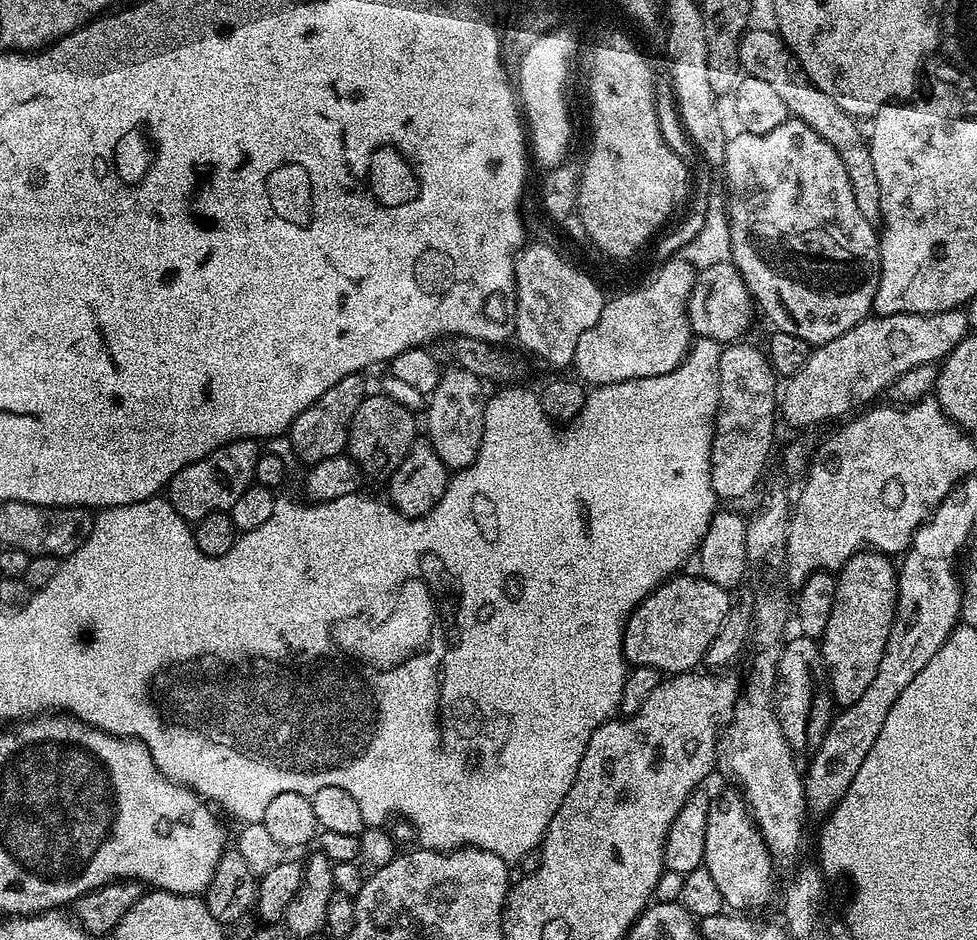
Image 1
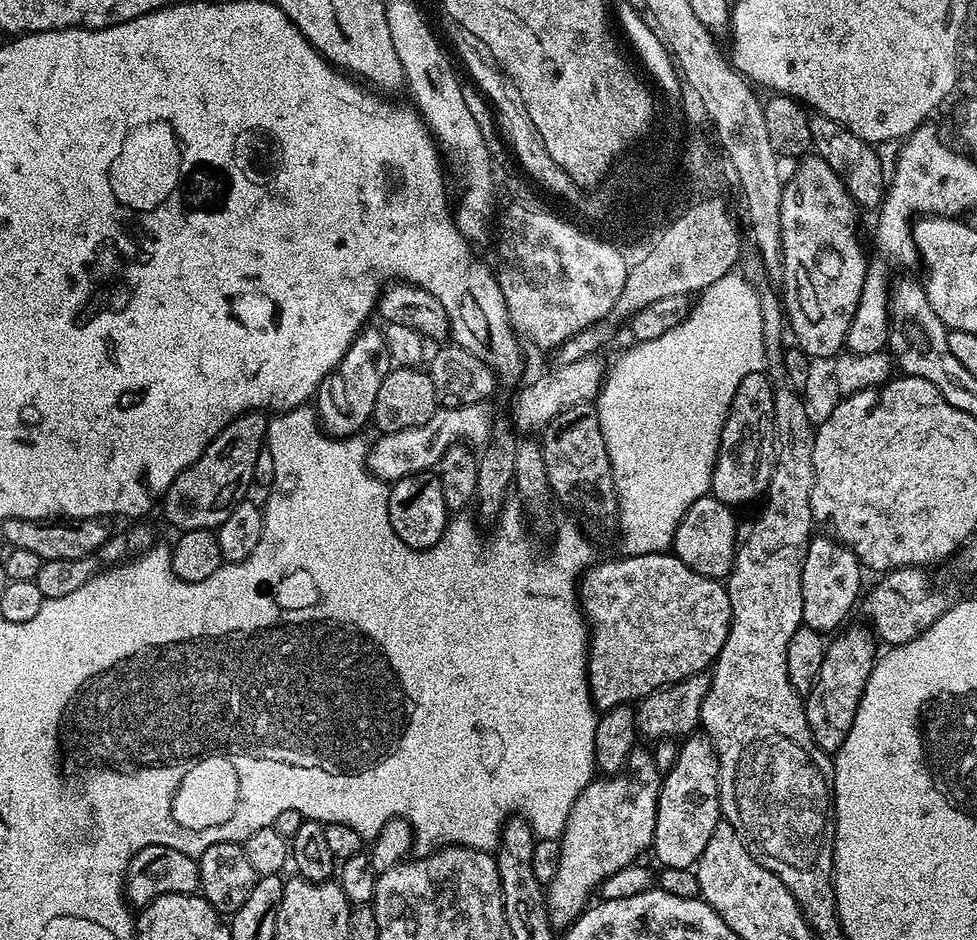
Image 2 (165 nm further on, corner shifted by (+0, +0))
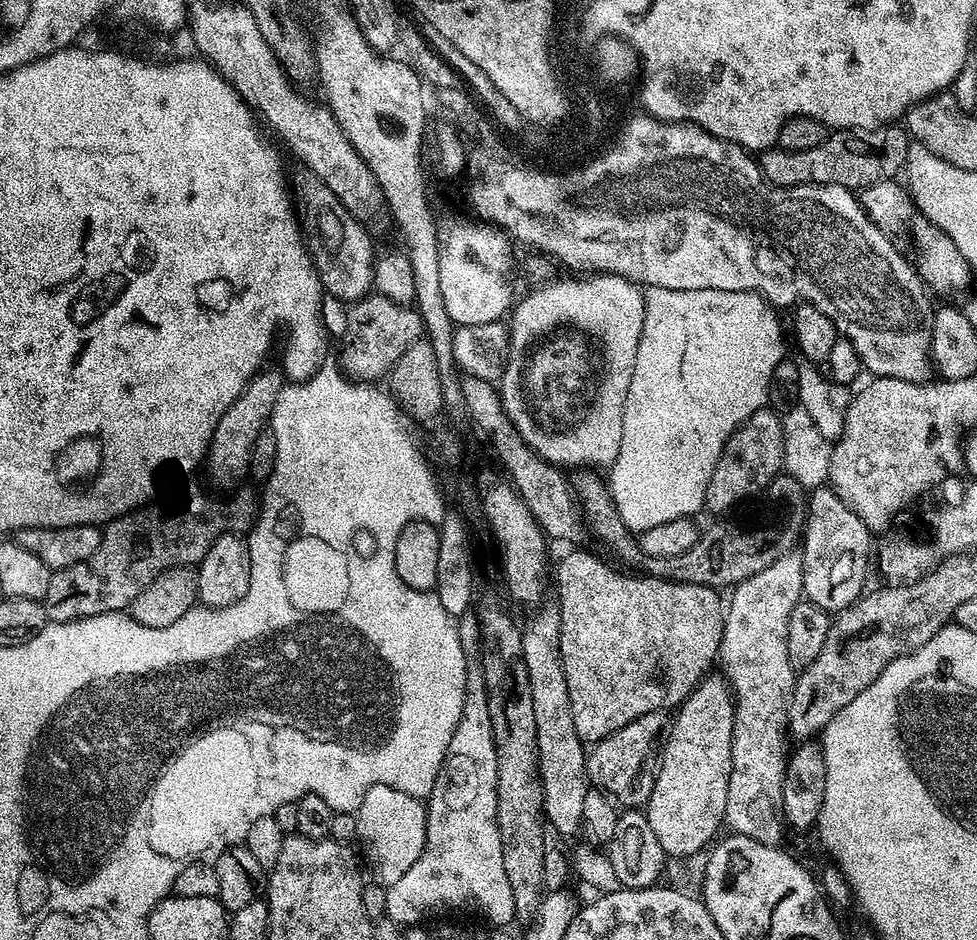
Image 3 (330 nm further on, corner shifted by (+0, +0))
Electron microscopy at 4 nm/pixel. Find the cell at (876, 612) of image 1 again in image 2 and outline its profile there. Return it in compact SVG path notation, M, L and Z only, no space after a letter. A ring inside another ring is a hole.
M867 627L847 628L837 631L827 641L820 676L803 701L808 723L807 735L812 735L813 742L828 754L834 754L842 746L842 742L846 742L854 714L858 710L858 702L878 659L877 637Z

